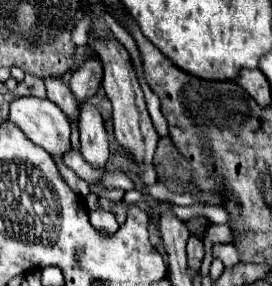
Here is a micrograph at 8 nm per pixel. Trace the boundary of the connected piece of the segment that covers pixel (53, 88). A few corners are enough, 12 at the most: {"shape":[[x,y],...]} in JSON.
{"shape":[[48,76],[48,98],[68,118],[78,118],[78,104],[60,76]]}

